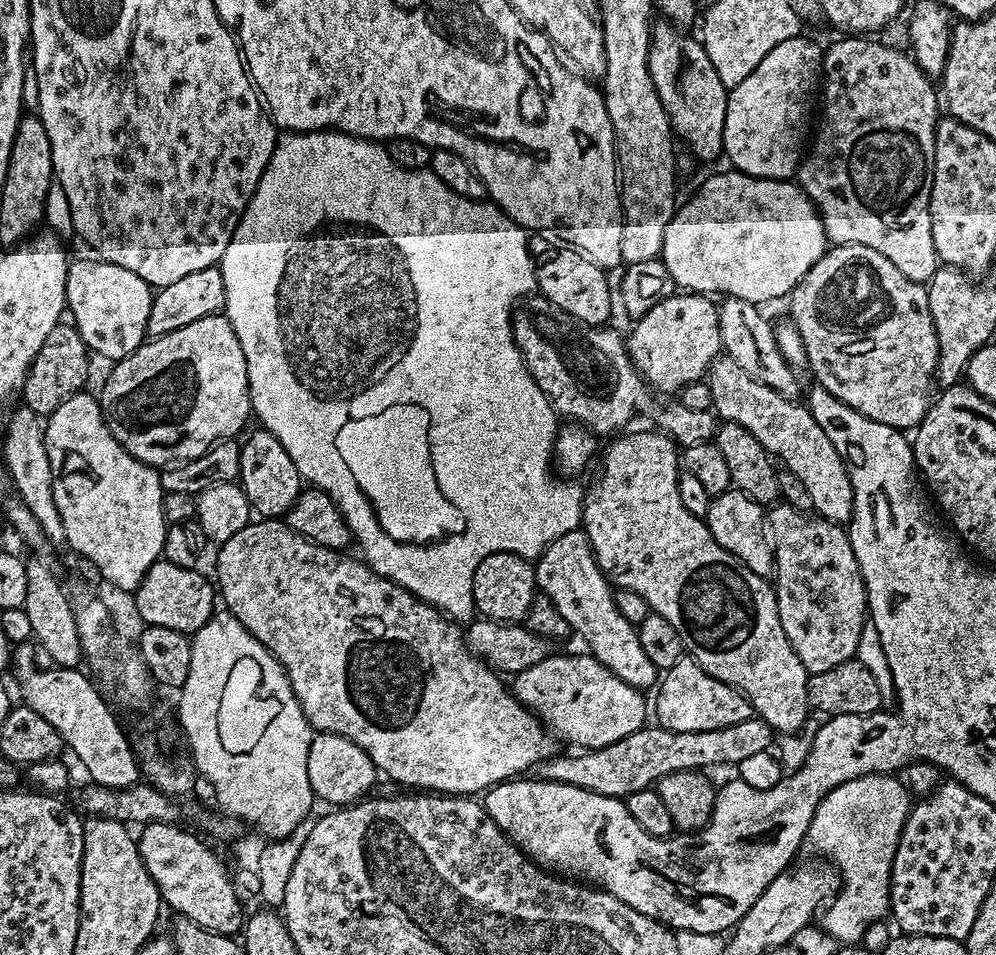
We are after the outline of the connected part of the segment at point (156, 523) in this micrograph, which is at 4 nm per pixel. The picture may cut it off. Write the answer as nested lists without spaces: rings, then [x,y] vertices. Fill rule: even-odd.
[[[84,390],[66,397],[47,417],[44,424],[44,441],[46,442],[46,450],[48,451],[50,466],[52,467],[52,493],[54,494],[54,502],[58,506],[58,514],[62,518],[62,526],[66,530],[67,547],[69,549],[73,548],[73,553],[76,556],[84,556],[90,562],[94,562],[94,566],[98,566],[100,575],[105,581],[109,580],[114,587],[121,588],[122,591],[128,592],[128,594],[135,593],[136,588],[146,574],[146,570],[150,570],[150,566],[154,561],[161,559],[164,551],[164,530],[166,527],[164,522],[165,491],[164,487],[160,485],[160,472],[155,468],[151,468],[149,464],[144,464],[138,458],[134,458],[118,443],[114,438],[114,434],[110,434],[110,430],[106,426],[99,399]]]

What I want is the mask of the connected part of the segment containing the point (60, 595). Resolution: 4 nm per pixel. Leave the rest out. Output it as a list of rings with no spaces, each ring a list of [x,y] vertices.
[[[40,558],[29,559],[26,563],[26,602],[24,603],[24,611],[26,618],[30,618],[30,626],[35,643],[49,656],[51,663],[57,668],[80,668],[84,651],[80,645],[80,635],[78,634],[78,626],[76,625],[76,614],[72,611],[72,601],[69,593],[64,593],[64,588],[60,585],[58,577],[52,573],[52,568],[48,564],[43,564]]]

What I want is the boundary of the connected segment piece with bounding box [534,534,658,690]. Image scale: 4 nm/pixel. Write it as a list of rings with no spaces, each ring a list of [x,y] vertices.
[[[569,534],[558,538],[546,546],[534,563],[537,589],[554,602],[554,610],[566,618],[569,629],[588,643],[587,651],[618,674],[622,682],[641,690],[651,689],[657,683],[658,671],[642,650],[637,629],[618,614],[613,585],[608,583],[608,577],[598,566],[588,537]]]

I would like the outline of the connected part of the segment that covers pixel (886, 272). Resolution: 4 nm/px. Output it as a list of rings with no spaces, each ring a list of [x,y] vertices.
[[[838,244],[829,247],[824,256],[818,258],[818,262],[814,262],[814,266],[810,266],[810,270],[806,270],[803,278],[792,287],[786,303],[788,303],[788,312],[792,315],[792,324],[796,327],[801,342],[804,343],[804,356],[808,359],[813,374],[816,375],[815,383],[819,387],[825,388],[827,392],[834,394],[834,398],[838,398],[843,404],[858,410],[858,414],[862,414],[874,422],[882,422],[886,426],[901,430],[912,430],[920,425],[934,400],[932,384],[934,388],[934,377],[937,375],[940,363],[938,334],[934,330],[934,318],[930,318],[930,298],[925,285],[906,278],[906,274],[902,274],[902,270],[898,270],[898,266],[894,266],[894,262],[890,262],[890,258],[882,258],[882,254],[878,254],[878,250],[870,250],[870,246]]]

